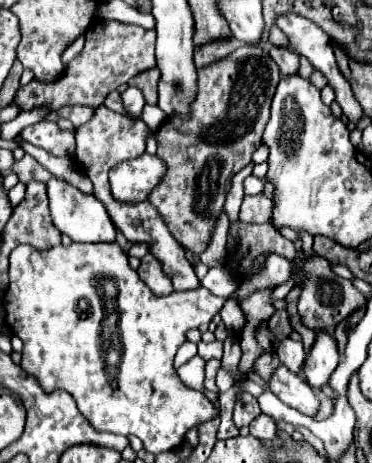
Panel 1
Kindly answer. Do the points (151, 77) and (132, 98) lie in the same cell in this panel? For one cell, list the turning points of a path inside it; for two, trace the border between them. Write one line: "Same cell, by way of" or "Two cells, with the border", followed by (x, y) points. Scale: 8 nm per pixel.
Two cells, with the border (129, 86), (139, 88), (139, 90), (143, 93), (146, 103)

